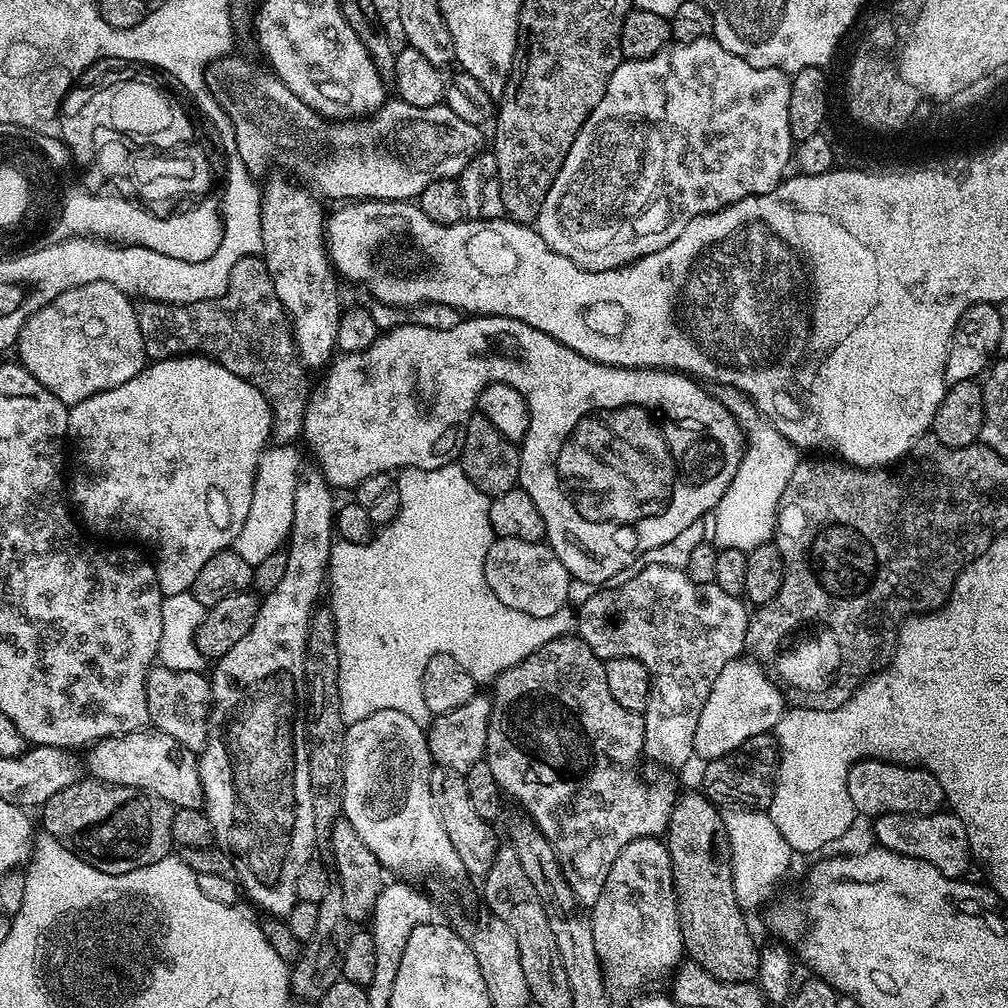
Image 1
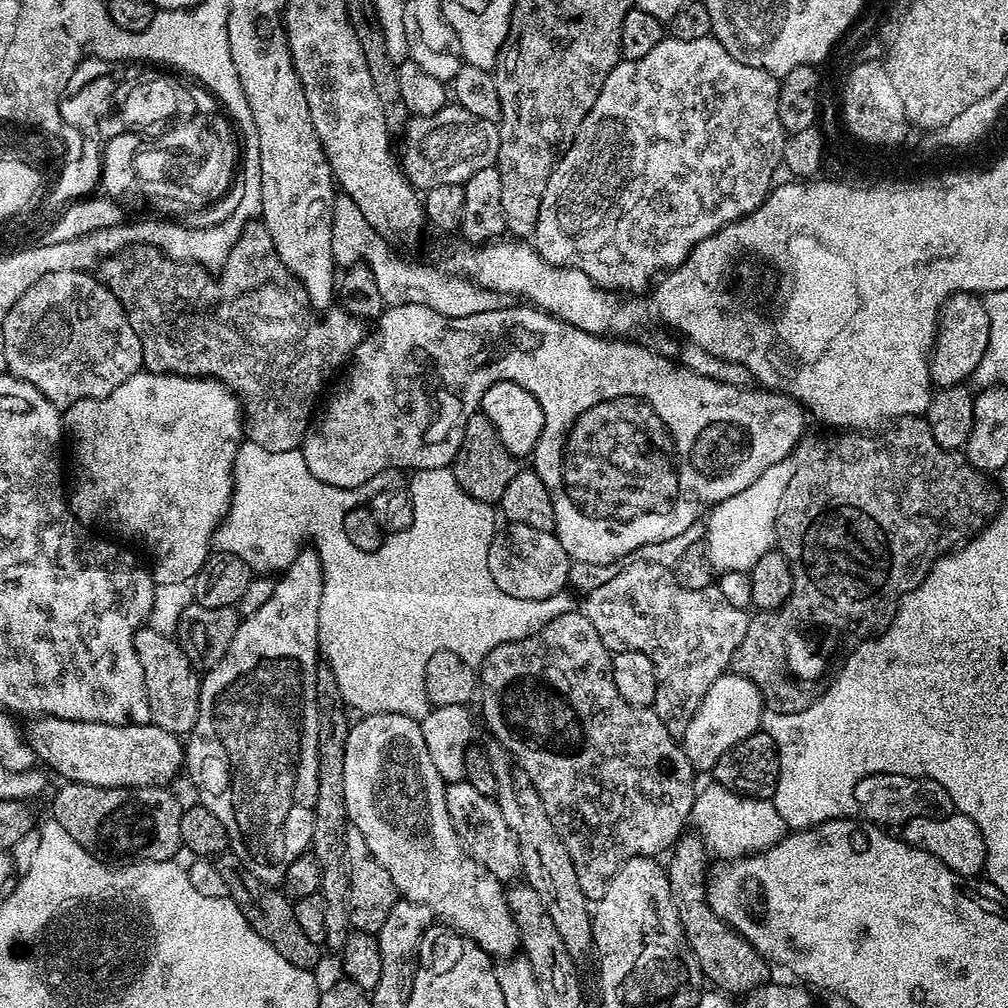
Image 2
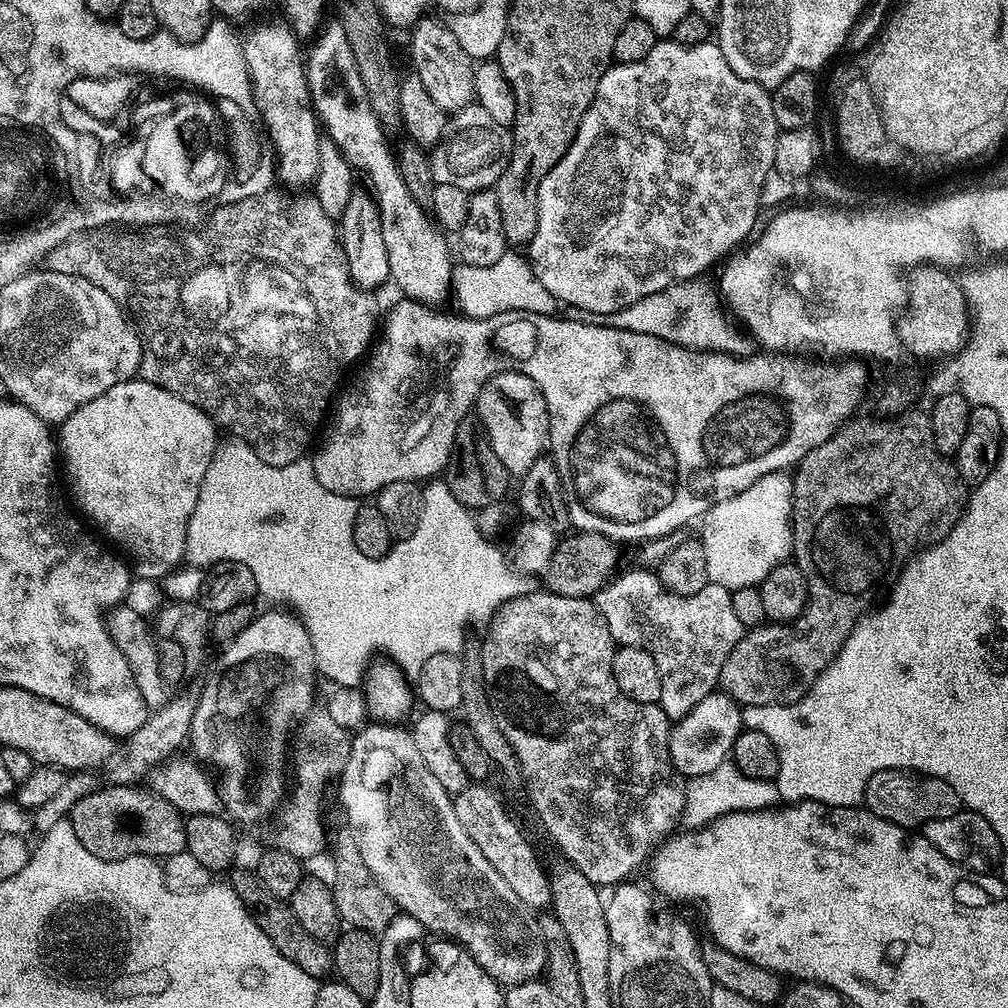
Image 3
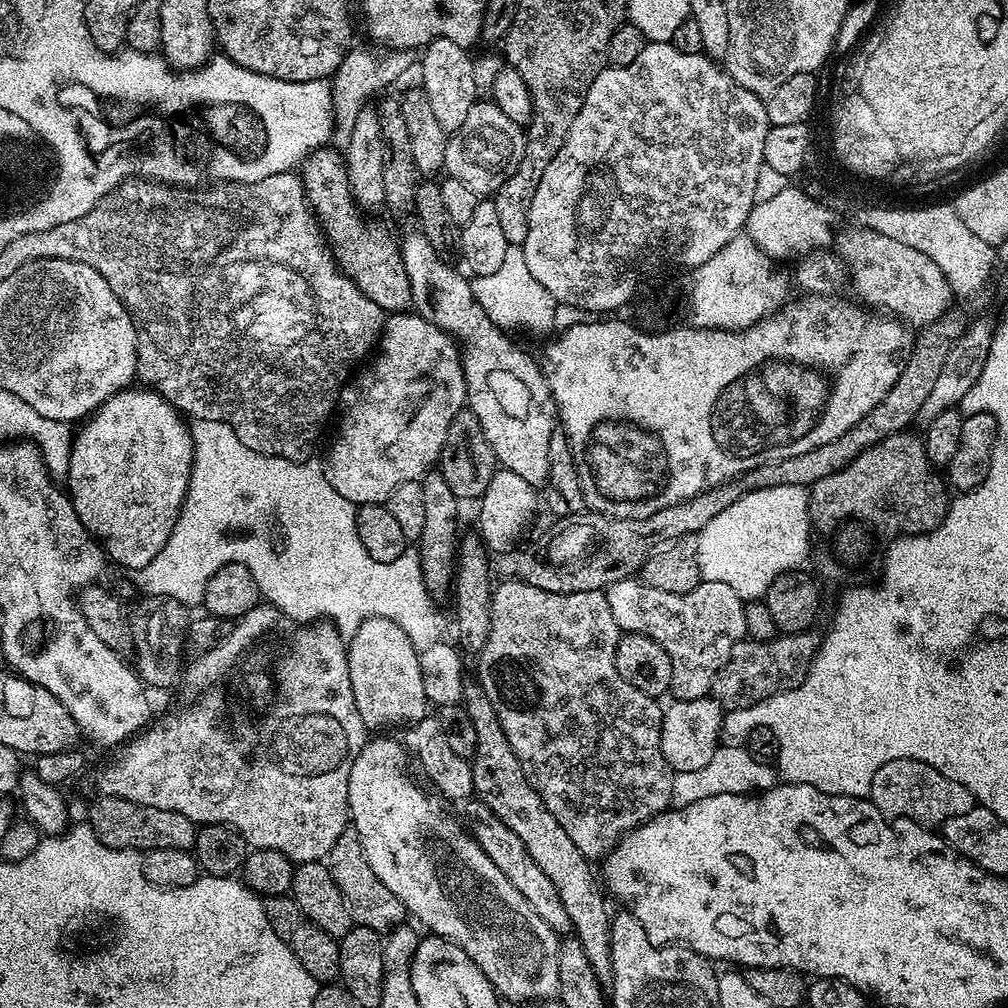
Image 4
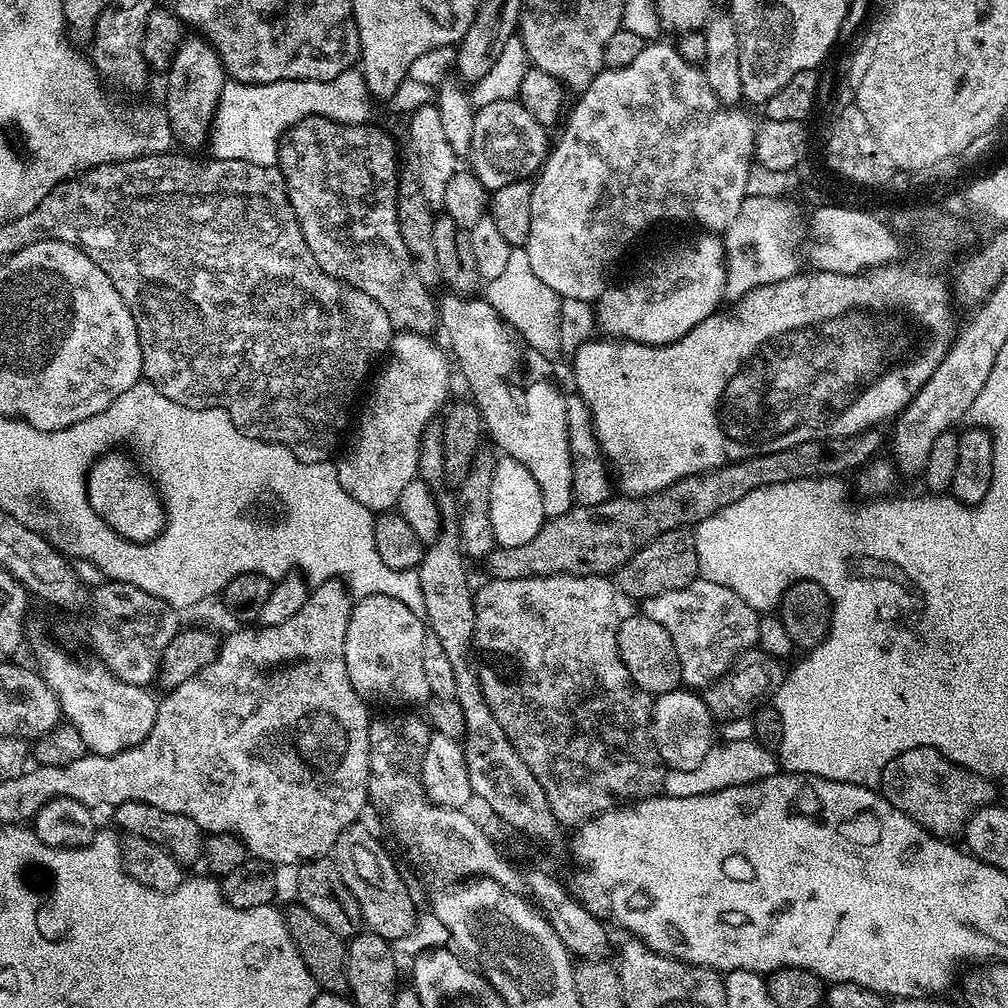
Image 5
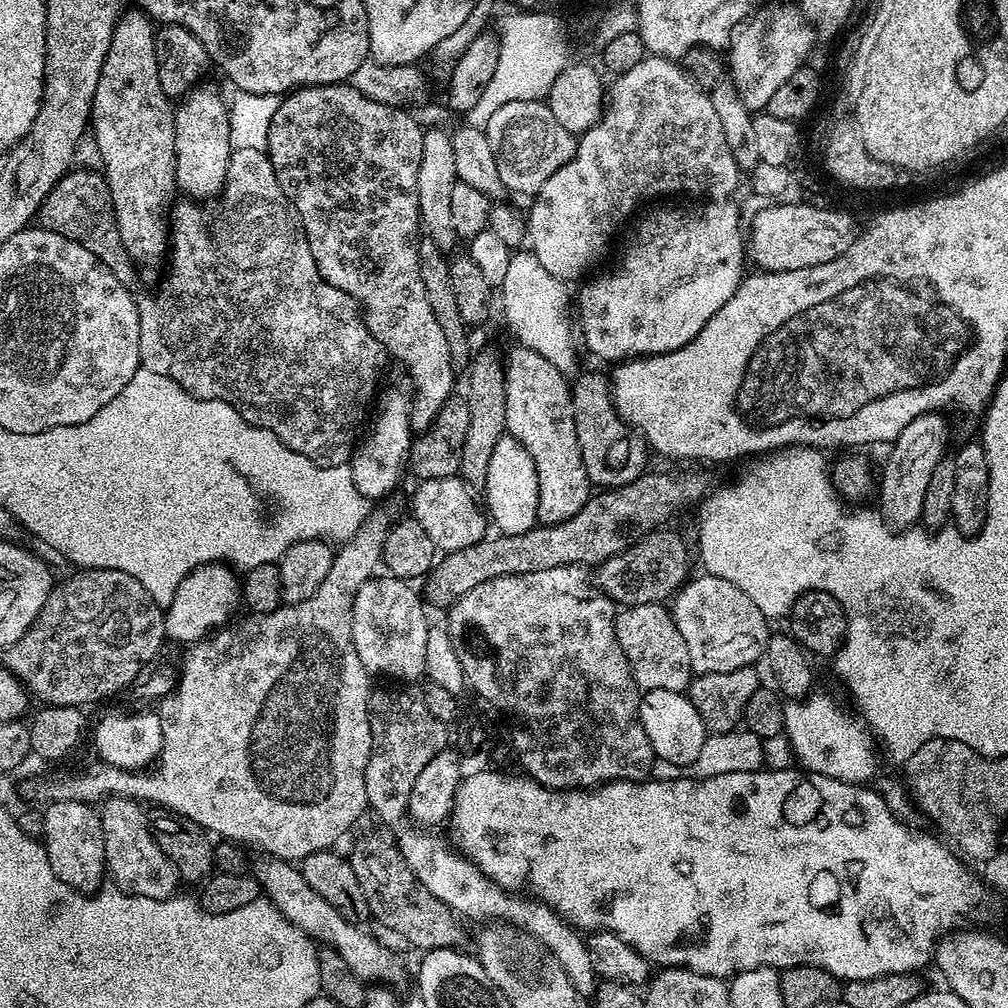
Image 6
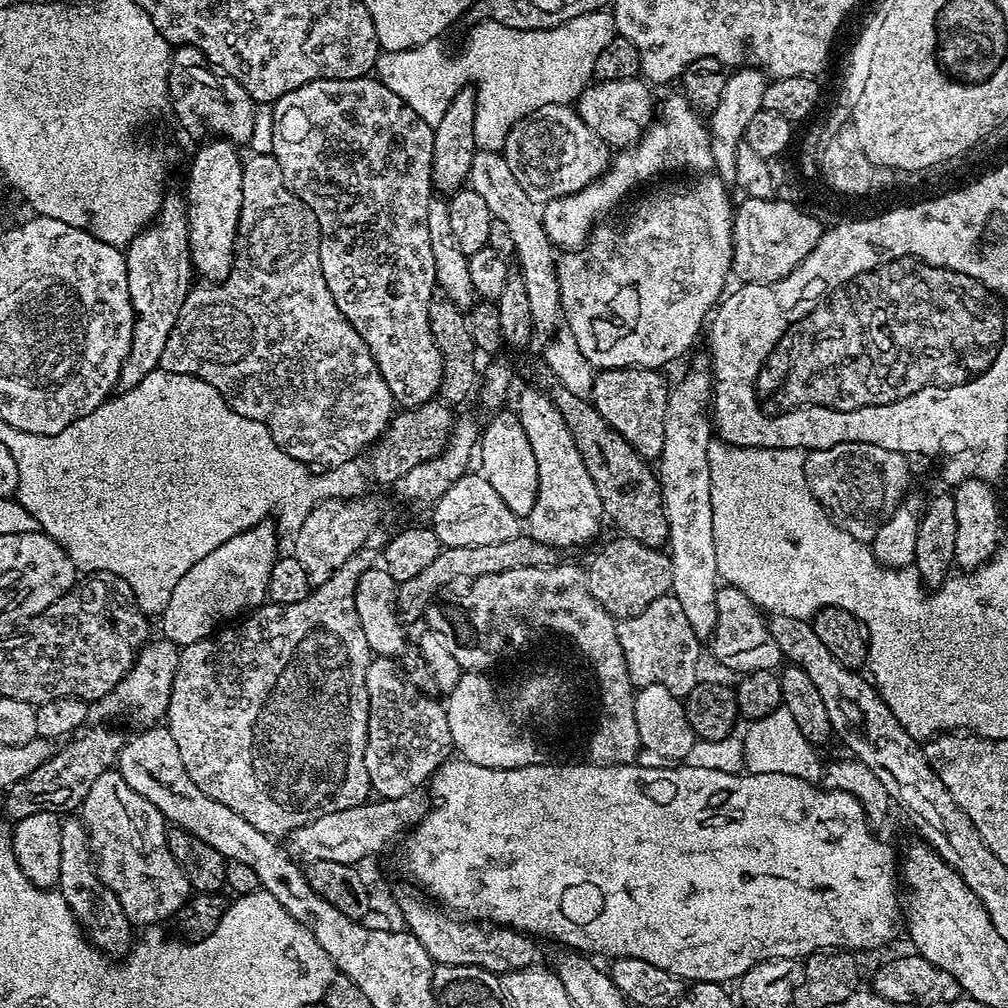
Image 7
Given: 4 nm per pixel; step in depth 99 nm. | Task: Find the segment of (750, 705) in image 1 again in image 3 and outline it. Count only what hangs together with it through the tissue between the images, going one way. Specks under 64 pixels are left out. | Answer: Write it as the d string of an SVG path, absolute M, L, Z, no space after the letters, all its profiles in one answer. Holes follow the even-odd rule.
M713 690L690 714L675 721L668 733L668 759L673 769L684 778L707 774L729 759L736 737L742 731L742 708L736 701Z

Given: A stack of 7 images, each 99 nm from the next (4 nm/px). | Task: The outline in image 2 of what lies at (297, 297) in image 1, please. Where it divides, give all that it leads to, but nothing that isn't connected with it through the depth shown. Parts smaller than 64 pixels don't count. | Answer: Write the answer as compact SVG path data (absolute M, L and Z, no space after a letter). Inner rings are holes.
M284 64L284 72L276 76L276 80L284 80L284 84L280 84L280 88L276 88L276 94L270 94L263 104L256 104L256 108L250 108L252 121L257 128L254 148L258 153L260 214L264 228L274 242L278 258L304 288L309 304L316 310L328 310L333 307L334 297L338 292L338 276L335 276L338 267L331 254L332 206L338 188L334 183L332 167L328 165L324 147L320 145L320 139L312 125L306 100L300 100L302 86L296 88L297 80L292 80L293 70L294 66L288 68L288 64Z

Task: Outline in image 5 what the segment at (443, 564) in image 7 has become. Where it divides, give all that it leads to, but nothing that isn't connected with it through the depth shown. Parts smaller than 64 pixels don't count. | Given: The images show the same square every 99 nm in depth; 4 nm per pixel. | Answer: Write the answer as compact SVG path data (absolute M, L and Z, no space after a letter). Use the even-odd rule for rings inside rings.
M874 427L849 436L798 442L786 450L774 450L770 454L751 456L745 460L733 460L723 464L721 468L712 468L698 476L687 476L649 496L620 494L598 506L586 506L585 508L574 506L566 514L545 519L538 534L534 534L534 538L530 538L530 542L525 542L523 546L510 546L509 548L496 546L486 559L489 572L487 575L493 580L513 580L535 576L608 576L615 574L635 552L645 548L654 538L667 532L684 530L689 526L700 524L706 518L718 514L718 510L726 510L726 506L734 506L738 498L746 498L750 490L772 486L778 482L794 482L798 478L810 478L811 476L840 478L845 475L843 472L853 471L852 473L855 473L879 453L876 451L883 444L885 447L886 436L885 433L883 436L880 431L879 427Z

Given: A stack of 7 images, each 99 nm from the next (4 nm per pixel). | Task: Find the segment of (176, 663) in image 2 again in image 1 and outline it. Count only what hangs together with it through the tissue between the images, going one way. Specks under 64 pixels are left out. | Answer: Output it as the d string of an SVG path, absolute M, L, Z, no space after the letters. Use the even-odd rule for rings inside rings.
M152 666L146 682L148 722L162 734L170 734L174 742L182 742L191 752L201 753L208 737L208 716L212 713L212 681L204 672L175 672L163 666Z

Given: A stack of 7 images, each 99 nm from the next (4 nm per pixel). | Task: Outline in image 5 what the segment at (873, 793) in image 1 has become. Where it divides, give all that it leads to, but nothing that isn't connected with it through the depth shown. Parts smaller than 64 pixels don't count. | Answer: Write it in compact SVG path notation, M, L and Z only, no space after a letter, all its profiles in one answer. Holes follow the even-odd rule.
M920 748L906 750L887 762L878 791L890 806L902 810L902 814L921 824L932 835L952 838L955 832L956 835L963 833L964 825L977 810L997 799L998 788L993 781L948 760L938 750Z

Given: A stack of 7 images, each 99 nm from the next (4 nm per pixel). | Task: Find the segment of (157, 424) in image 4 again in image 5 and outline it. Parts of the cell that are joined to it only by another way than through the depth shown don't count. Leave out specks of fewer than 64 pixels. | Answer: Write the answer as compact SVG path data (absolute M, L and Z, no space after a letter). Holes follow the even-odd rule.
M109 450L103 456L93 460L92 468L88 472L88 494L90 506L117 534L123 536L127 541L144 544L154 539L164 529L165 508L160 494L157 492L155 484L142 471L141 465L127 451Z

